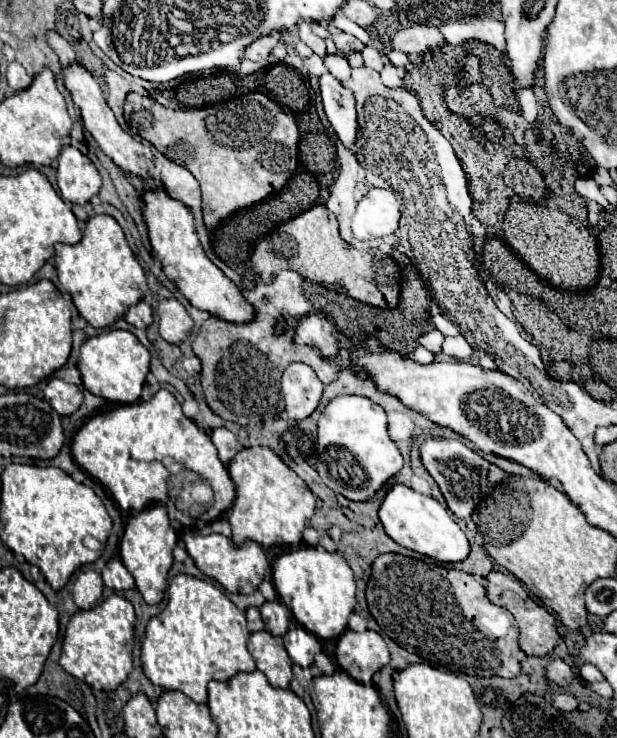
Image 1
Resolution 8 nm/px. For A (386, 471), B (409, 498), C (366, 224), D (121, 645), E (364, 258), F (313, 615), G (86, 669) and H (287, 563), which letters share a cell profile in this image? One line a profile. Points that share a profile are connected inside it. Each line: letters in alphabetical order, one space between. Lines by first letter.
A
B
C
D G
E
F H

